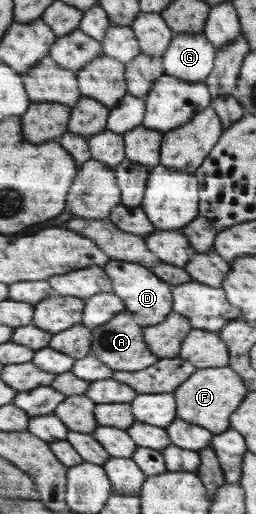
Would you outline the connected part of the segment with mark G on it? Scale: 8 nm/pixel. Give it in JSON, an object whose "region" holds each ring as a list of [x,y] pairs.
{"region":[[[175,34],[168,51],[160,58],[165,73],[187,82],[204,82],[214,69],[217,49],[204,34]]]}

